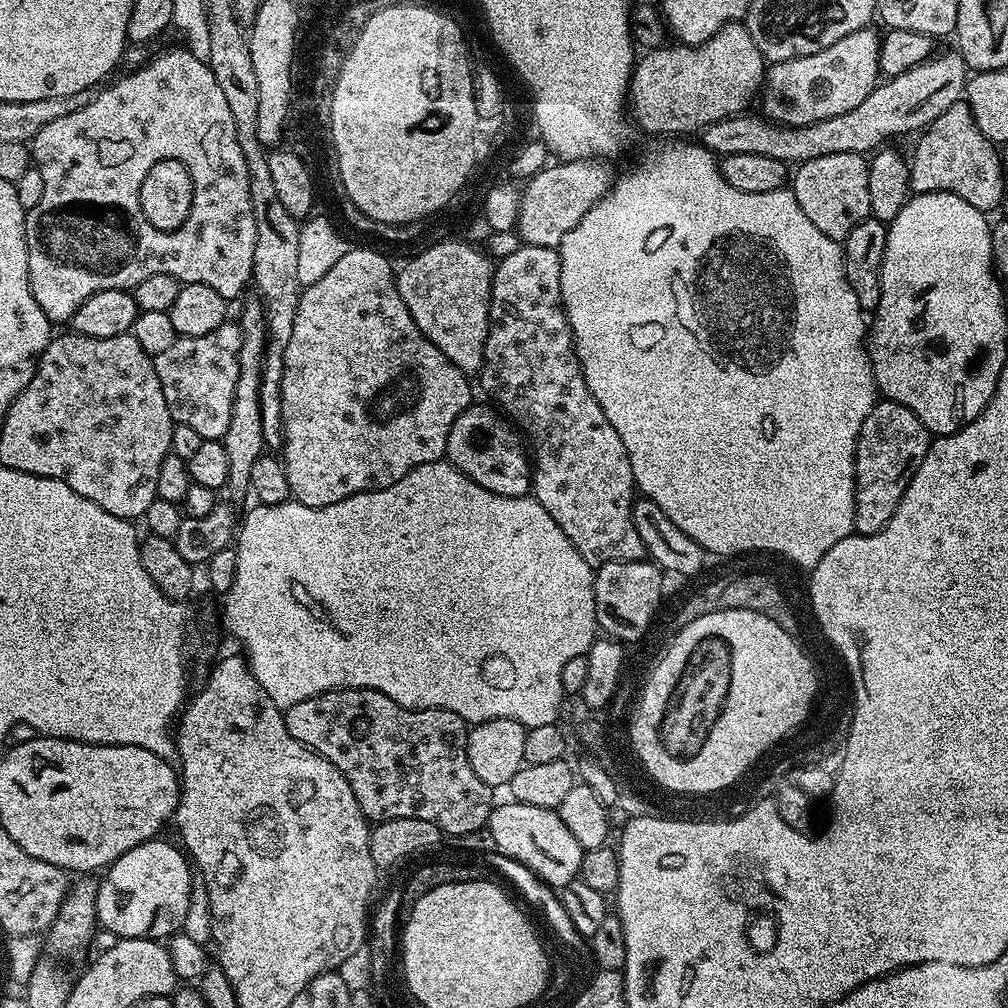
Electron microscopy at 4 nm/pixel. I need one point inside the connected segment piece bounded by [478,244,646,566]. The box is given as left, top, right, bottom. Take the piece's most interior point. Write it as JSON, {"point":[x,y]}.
{"point":[582,477]}

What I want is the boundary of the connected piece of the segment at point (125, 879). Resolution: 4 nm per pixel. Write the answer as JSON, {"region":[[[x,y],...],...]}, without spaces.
{"region":[[[164,838],[147,840],[134,846],[134,850],[126,850],[126,854],[108,865],[103,873],[104,880],[99,881],[96,899],[96,918],[103,931],[105,928],[113,932],[113,937],[126,940],[143,936],[159,941],[181,931],[190,905],[194,872],[189,857],[177,848],[167,844]]]}

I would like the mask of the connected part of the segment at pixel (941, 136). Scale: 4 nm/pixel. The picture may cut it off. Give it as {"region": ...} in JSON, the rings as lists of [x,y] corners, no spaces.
{"region":[[[963,99],[954,102],[946,114],[919,133],[916,149],[910,152],[910,186],[917,192],[958,194],[970,206],[988,214],[999,209],[1006,195],[1006,170],[1000,161],[1001,149],[978,128],[970,106]]]}

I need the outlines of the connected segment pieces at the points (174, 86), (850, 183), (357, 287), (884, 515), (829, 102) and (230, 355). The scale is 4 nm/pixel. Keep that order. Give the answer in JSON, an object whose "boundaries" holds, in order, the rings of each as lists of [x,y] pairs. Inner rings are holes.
{"boundaries":[[[[179,47],[172,48],[169,52],[154,57],[153,60],[151,57],[135,70],[125,71],[126,74],[121,80],[113,79],[107,86],[101,87],[93,95],[92,100],[86,102],[86,106],[74,110],[72,114],[65,114],[62,118],[54,118],[54,122],[46,122],[46,126],[42,126],[42,130],[38,130],[38,134],[30,142],[34,166],[42,174],[42,202],[38,202],[38,206],[27,209],[24,217],[28,281],[38,306],[42,306],[42,310],[53,322],[71,321],[72,315],[94,294],[110,290],[131,290],[138,286],[138,282],[150,278],[150,274],[168,274],[179,280],[181,285],[210,286],[210,290],[218,290],[218,294],[222,294],[226,302],[232,302],[235,296],[243,294],[244,287],[252,284],[254,238],[256,237],[254,210],[250,206],[250,178],[246,174],[246,158],[242,158],[242,146],[238,146],[238,134],[234,130],[234,118],[230,115],[230,105],[226,103],[218,81],[214,79],[214,74],[208,69],[207,63],[194,58],[194,54],[189,52],[187,47]],[[162,159],[177,159],[178,162],[182,162],[193,180],[193,204],[190,206],[189,216],[173,232],[155,229],[146,220],[142,206],[139,205],[139,187],[142,186],[142,180],[150,168]]],[[[859,152],[850,154],[826,154],[826,158],[806,160],[795,169],[790,180],[790,190],[798,198],[798,206],[826,238],[842,242],[858,226],[858,222],[869,219],[870,178],[868,160]]],[[[349,247],[348,252],[334,263],[330,270],[323,274],[318,282],[305,287],[300,293],[298,310],[294,314],[294,331],[290,334],[290,343],[284,355],[282,370],[282,422],[284,423],[284,446],[282,463],[286,470],[286,478],[290,482],[291,499],[299,504],[321,508],[334,502],[342,502],[342,498],[350,498],[359,492],[373,492],[386,486],[394,486],[407,472],[423,464],[441,459],[448,450],[450,426],[473,403],[472,384],[469,373],[462,371],[450,358],[425,340],[422,330],[410,318],[410,310],[402,302],[402,294],[398,294],[394,267],[380,252],[372,248]]],[[[884,398],[866,414],[856,439],[856,513],[854,529],[859,535],[878,534],[888,525],[910,478],[926,458],[930,433],[909,408]]],[[[869,26],[862,30],[854,30],[854,34],[846,34],[846,38],[838,38],[834,46],[826,46],[826,50],[818,50],[818,54],[806,54],[802,58],[777,60],[764,73],[762,100],[764,96],[763,115],[774,124],[788,124],[791,128],[805,128],[807,124],[822,122],[834,118],[838,114],[846,114],[846,110],[854,110],[876,89],[881,79],[880,71],[880,38],[881,33]]],[[[226,322],[218,326],[218,330],[210,330],[210,334],[177,336],[174,346],[153,359],[152,365],[158,374],[158,382],[162,382],[162,395],[166,397],[166,406],[172,415],[173,424],[191,426],[198,434],[202,434],[204,440],[223,441],[234,410],[234,388],[238,386],[241,350],[242,334],[239,323]]]]}

